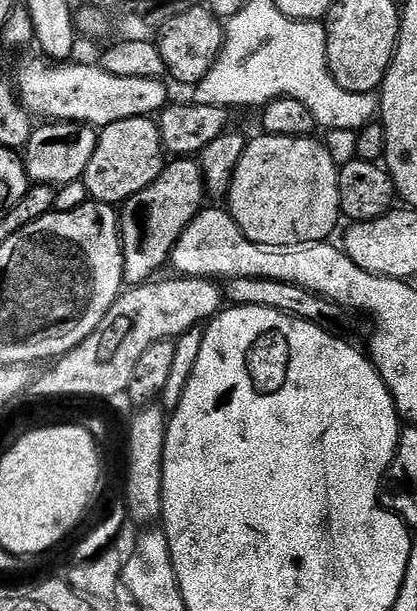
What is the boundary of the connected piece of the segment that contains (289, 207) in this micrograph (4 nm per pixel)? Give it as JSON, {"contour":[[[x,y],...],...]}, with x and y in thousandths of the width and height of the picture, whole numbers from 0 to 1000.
{"contour":[[[624,223],[590,236],[549,303],[544,340],[564,365],[573,365],[592,391],[650,408],[777,396],[787,390],[779,386],[806,372],[808,355],[820,354],[808,298],[813,272],[796,264],[777,236],[751,224]]]}

